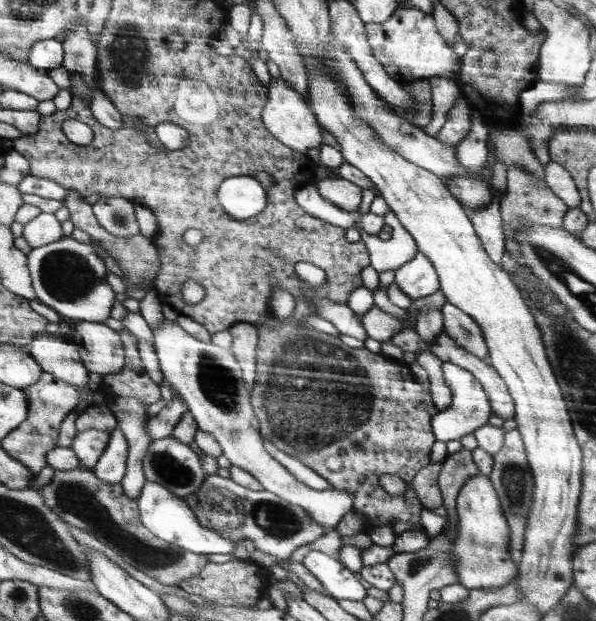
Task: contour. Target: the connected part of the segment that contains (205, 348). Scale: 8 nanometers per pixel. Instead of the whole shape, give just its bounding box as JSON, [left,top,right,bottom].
[152,321,353,532]

